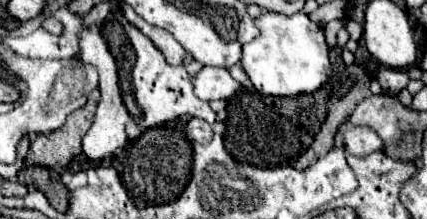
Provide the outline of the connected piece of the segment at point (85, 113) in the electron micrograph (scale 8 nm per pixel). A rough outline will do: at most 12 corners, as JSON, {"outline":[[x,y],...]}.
{"outline":[[99,91],[67,115],[63,127],[31,141],[25,165],[65,173],[81,153]]}

